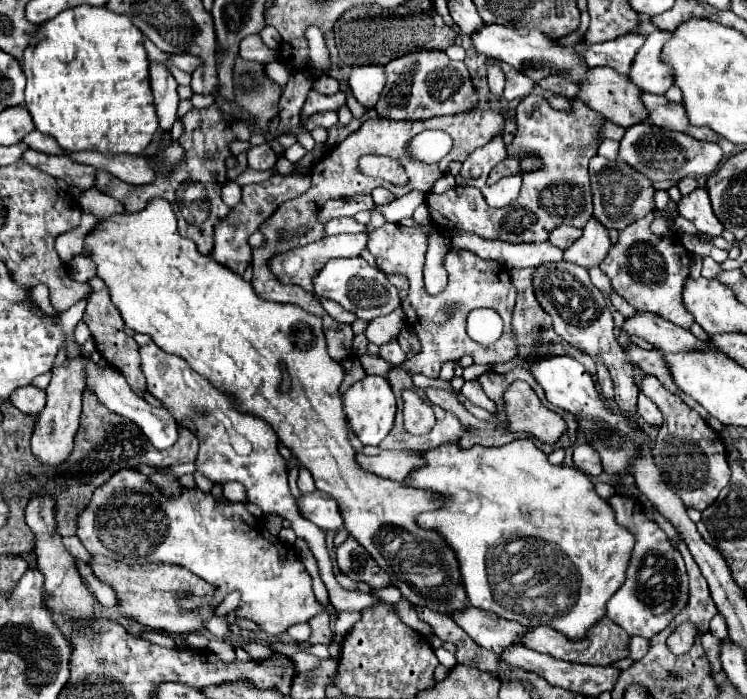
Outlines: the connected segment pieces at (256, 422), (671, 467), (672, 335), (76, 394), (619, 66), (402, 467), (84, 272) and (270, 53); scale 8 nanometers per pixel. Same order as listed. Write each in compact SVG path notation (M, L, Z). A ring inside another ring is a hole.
M150 341L148 345L140 347L140 357L142 357L140 367L146 377L148 391L164 403L164 407L174 415L174 419L182 427L194 431L194 435L200 441L196 471L208 477L212 483L228 483L228 481L242 483L246 487L246 497L250 503L258 505L264 513L274 513L282 515L284 519L290 519L296 535L306 539L306 543L310 545L320 567L320 577L328 587L330 603L334 605L336 611L360 611L366 605L368 607L374 605L378 601L376 597L368 593L346 591L338 585L336 577L332 575L332 563L324 543L322 529L306 521L296 509L296 501L288 487L288 467L284 457L278 453L278 437L272 431L272 427L264 419L258 419L256 415L238 411L238 405L230 393L214 387L204 375L198 375L182 357L162 351L156 343ZM234 435L238 435L240 441L244 443L244 447L240 445L240 451L236 449Z
M646 375L640 383L640 393L652 399L664 415L664 423L652 447L654 463L660 469L664 483L682 499L686 507L704 511L718 499L718 493L730 481L730 465L724 439L678 395L670 393L656 377Z
M636 311L632 317L624 319L622 331L646 339L664 353L678 353L688 349L714 349L710 341L702 343L690 331L648 311Z
M80 359L66 361L62 367L52 369L52 381L46 387L46 407L38 417L38 423L32 433L32 453L44 467L60 467L72 451L72 439L78 431L78 419L80 419L80 407L82 407L82 391L86 389L84 383L84 365Z
M638 33L620 35L610 41L588 45L584 59L590 67L606 65L606 67L612 67L614 71L626 75L632 59L634 59L636 51L642 47L642 43L644 43L644 35L638 35Z
M362 447L356 453L356 463L374 475L402 481L414 467L422 465L422 459L414 451L384 451L380 447Z
M76 255L70 263L68 263L68 267L70 267L70 277L74 279L74 281L80 281L80 283L88 283L92 277L96 277L96 267L94 267L94 263L90 261L90 257L86 257L86 255Z
M250 35L240 43L240 57L248 57L248 61L256 63L270 63L276 61L278 53L276 49L266 47L258 35Z

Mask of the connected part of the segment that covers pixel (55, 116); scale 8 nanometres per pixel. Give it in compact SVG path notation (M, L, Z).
M78 5L66 9L46 21L24 51L26 73L26 109L40 133L58 141L70 153L100 151L100 153L142 153L158 131L158 115L150 91L148 57L142 45L142 33L126 15L114 15L104 7Z

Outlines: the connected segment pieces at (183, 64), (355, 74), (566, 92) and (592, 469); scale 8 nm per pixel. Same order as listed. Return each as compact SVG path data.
M170 55L168 61L174 63L178 69L182 69L186 73L192 73L200 65L200 59L198 57L190 57L190 55Z
M362 65L362 67L352 67L350 73L350 87L354 97L366 107L372 109L378 101L378 95L386 83L384 71L378 65Z
M550 75L538 83L542 89L548 89L566 99L574 99L578 95L578 87L566 79L566 75Z
M580 445L574 449L574 465L584 471L590 477L598 477L602 473L602 463L598 459L598 453L590 445Z

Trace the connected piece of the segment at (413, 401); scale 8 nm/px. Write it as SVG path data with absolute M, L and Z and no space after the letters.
M404 391L404 427L412 435L424 435L434 427L434 411L414 391Z

